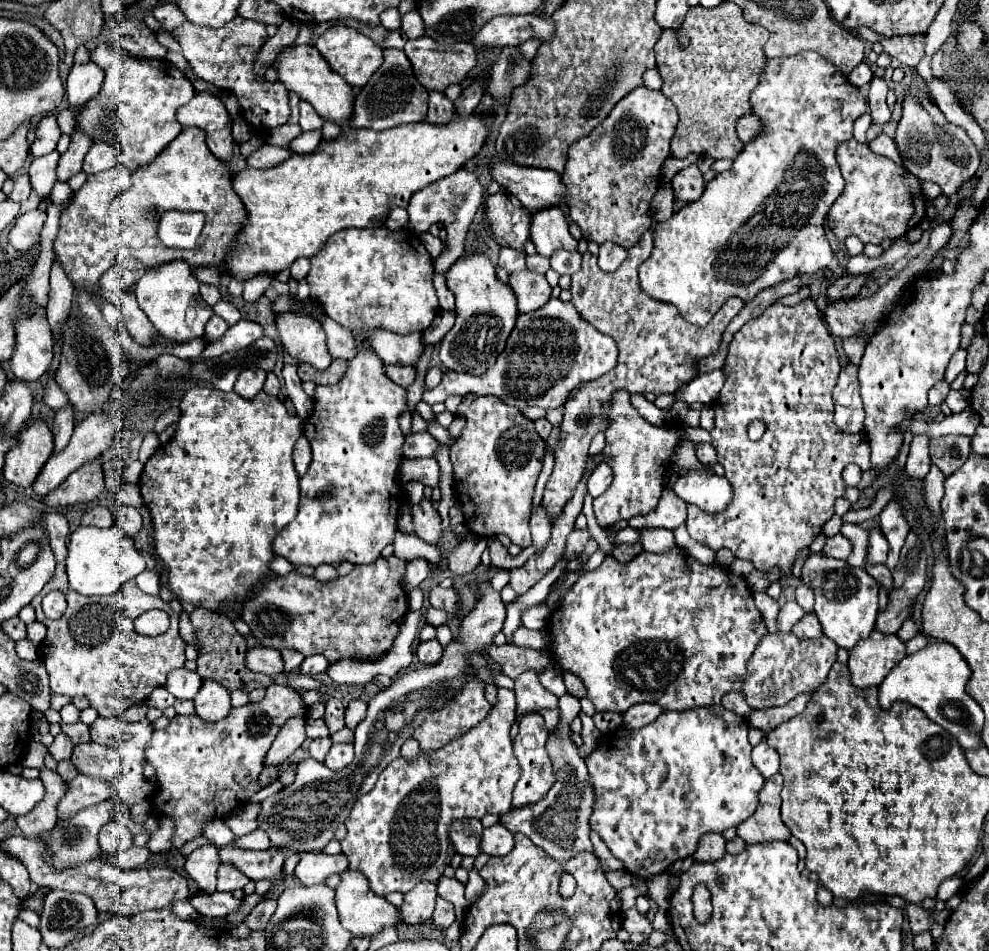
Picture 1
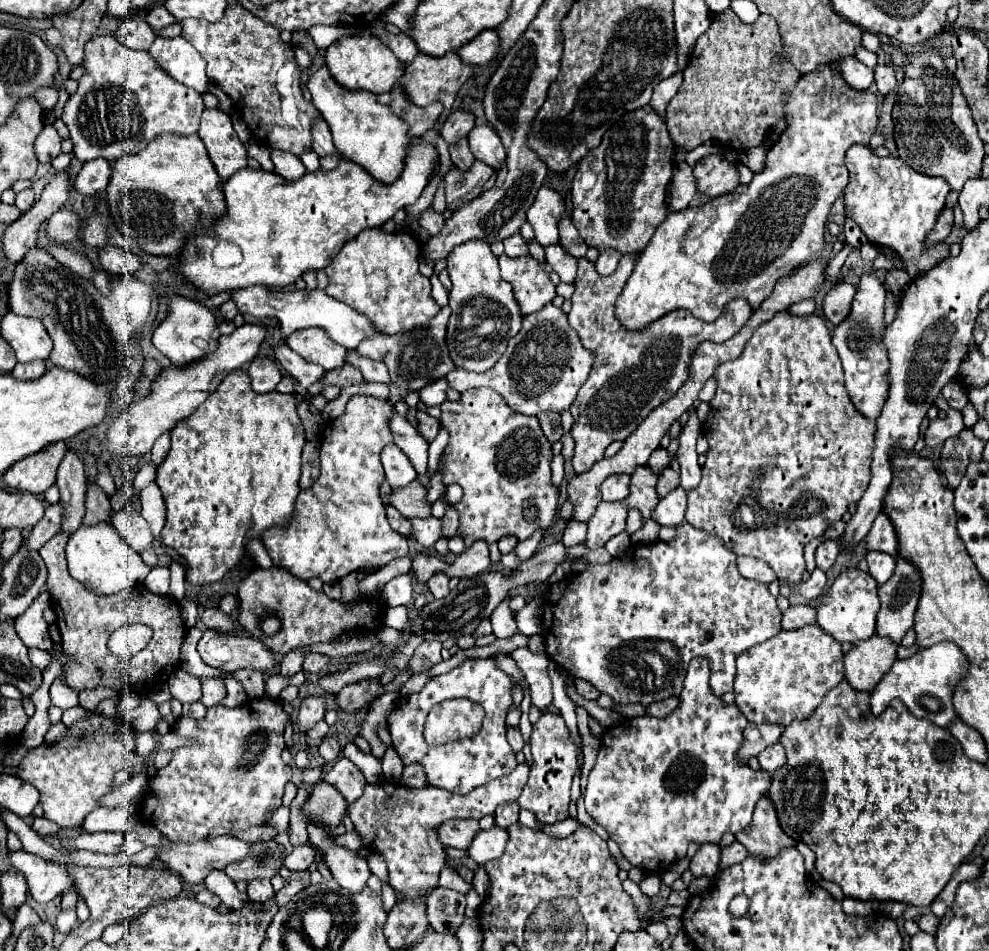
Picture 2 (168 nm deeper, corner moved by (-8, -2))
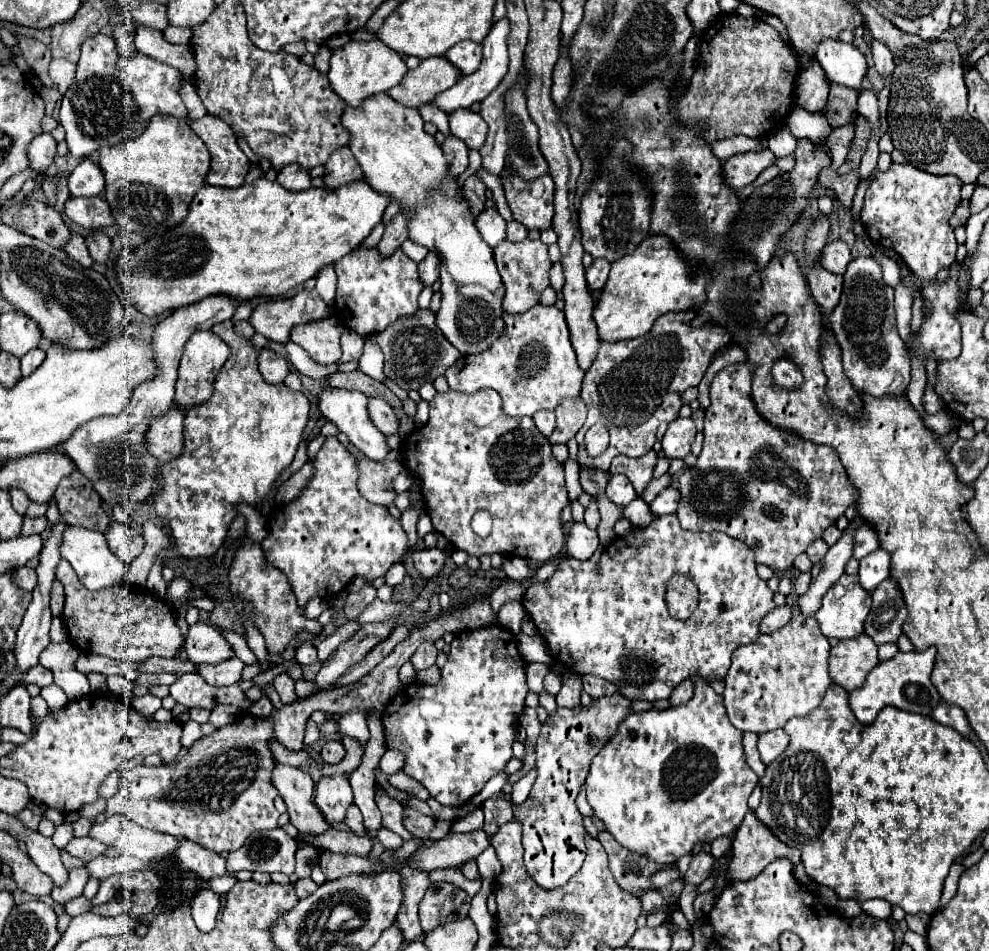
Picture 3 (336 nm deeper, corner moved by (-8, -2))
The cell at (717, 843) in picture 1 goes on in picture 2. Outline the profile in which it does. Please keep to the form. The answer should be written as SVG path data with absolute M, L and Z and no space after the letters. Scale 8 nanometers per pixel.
M701 845L701 849L695 853L695 857L691 859L691 873L693 877L709 877L717 873L719 867L719 857L721 857L721 849L719 845Z

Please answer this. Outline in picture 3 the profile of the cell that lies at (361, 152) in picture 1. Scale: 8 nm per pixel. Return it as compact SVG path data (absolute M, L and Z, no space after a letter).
M265 177L253 183L243 183L237 189L203 185L191 201L185 223L161 237L149 239L137 251L125 249L117 265L117 275L123 287L131 293L133 307L147 317L187 307L209 295L221 293L229 297L233 295L241 301L263 295L279 297L315 277L321 267L333 265L351 253L371 233L371 229L381 223L383 213L391 201L393 197L373 191L365 179L337 189L309 187L307 191L287 191L277 181L267 181Z

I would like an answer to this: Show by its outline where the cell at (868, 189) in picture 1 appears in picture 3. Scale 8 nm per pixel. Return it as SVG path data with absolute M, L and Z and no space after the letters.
M891 163L887 171L879 171L871 179L865 191L861 221L877 247L893 249L917 279L931 281L955 261L957 241L949 227L949 217L961 201L959 189L961 181L955 175L931 175L909 163Z

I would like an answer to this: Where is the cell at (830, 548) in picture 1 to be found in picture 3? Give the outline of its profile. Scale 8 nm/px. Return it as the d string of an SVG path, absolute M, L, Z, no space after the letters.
M815 539L809 547L807 547L807 555L813 563L821 563L823 561L823 555L827 555L829 551L829 545L823 541L823 539Z

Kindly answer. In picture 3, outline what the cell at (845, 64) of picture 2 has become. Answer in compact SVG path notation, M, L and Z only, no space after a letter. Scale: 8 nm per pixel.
M827 39L819 45L815 57L819 59L831 83L861 91L869 65L855 45Z

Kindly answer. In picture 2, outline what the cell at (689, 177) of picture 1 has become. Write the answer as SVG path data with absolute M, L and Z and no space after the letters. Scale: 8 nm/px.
M711 155L707 159L701 159L693 167L693 175L697 181L697 191L709 195L709 197L719 197L729 191L735 191L739 181L739 159L727 161L725 157Z

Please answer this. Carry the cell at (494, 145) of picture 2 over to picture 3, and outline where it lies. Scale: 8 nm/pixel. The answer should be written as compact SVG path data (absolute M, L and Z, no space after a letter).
M459 109L449 115L451 133L467 143L469 149L481 149L487 137L487 123L471 109Z

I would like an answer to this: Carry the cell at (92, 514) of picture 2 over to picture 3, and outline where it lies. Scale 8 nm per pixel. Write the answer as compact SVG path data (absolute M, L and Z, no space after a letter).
M75 469L59 483L55 499L59 503L59 513L67 523L101 533L107 531L109 517L105 513L103 499L97 495L97 491L93 491L93 485L81 471Z

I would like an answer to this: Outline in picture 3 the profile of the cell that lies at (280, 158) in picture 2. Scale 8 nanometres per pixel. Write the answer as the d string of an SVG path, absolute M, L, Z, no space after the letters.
M295 163L283 167L283 171L279 171L279 175L277 175L277 181L291 191L303 191L303 189L311 187L309 173L303 171L303 167L299 167Z

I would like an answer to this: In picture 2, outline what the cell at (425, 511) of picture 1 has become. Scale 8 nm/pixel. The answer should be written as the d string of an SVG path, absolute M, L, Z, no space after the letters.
M409 483L401 489L393 489L389 503L405 517L431 517L431 505L425 501L427 489L421 483Z

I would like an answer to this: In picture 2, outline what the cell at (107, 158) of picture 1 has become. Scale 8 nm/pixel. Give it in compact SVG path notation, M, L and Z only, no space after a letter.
M93 159L91 163L85 163L83 169L77 173L73 187L81 195L99 195L105 191L111 177L111 165L105 159Z

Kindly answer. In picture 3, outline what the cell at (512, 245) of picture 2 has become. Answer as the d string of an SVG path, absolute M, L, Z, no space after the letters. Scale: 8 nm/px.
M519 221L507 223L507 241L521 243L527 239L527 235L529 235L529 231L527 231L527 227L523 227L523 223L519 223Z

